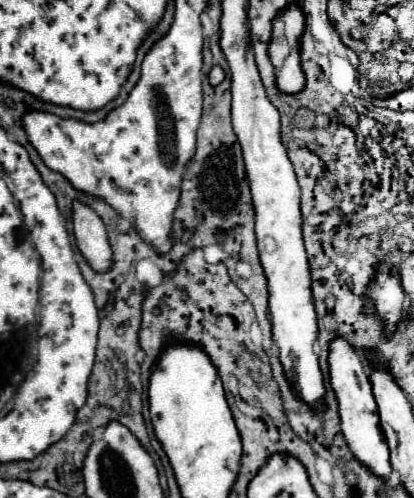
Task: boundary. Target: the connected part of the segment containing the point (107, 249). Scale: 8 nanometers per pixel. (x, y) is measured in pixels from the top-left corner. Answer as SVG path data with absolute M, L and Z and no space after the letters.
M73 205L75 243L87 265L97 273L107 273L113 267L113 251L107 241L105 225L89 205Z

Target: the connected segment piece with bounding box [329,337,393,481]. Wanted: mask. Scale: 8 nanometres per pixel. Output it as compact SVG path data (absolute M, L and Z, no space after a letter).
M337 337L329 345L329 369L331 369L331 385L339 401L339 415L341 415L341 431L343 437L355 455L355 459L365 465L375 477L389 481L391 477L391 463L389 463L389 447L385 445L385 435L377 415L377 403L373 397L373 389L369 379L363 373L363 365L355 349L343 339Z

